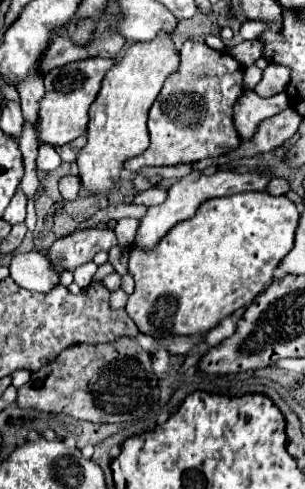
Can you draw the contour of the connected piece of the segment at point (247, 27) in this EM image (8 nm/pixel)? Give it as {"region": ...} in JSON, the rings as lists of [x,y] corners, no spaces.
{"region":[[[247,20],[242,23],[240,35],[244,40],[254,40],[268,28],[268,24],[263,21]]]}

